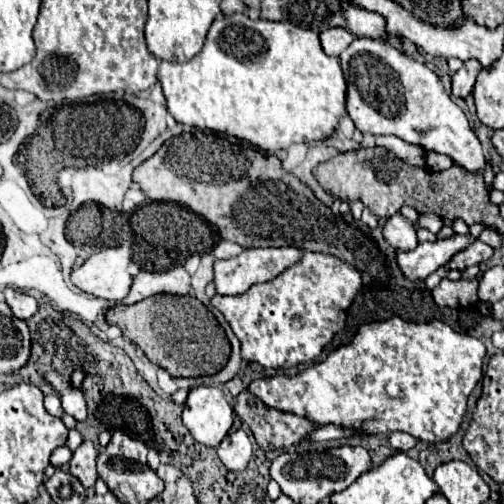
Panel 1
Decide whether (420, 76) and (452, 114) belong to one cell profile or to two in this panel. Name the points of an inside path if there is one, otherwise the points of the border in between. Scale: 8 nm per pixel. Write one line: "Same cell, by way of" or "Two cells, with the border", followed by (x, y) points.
Same cell, by way of (435, 93)

